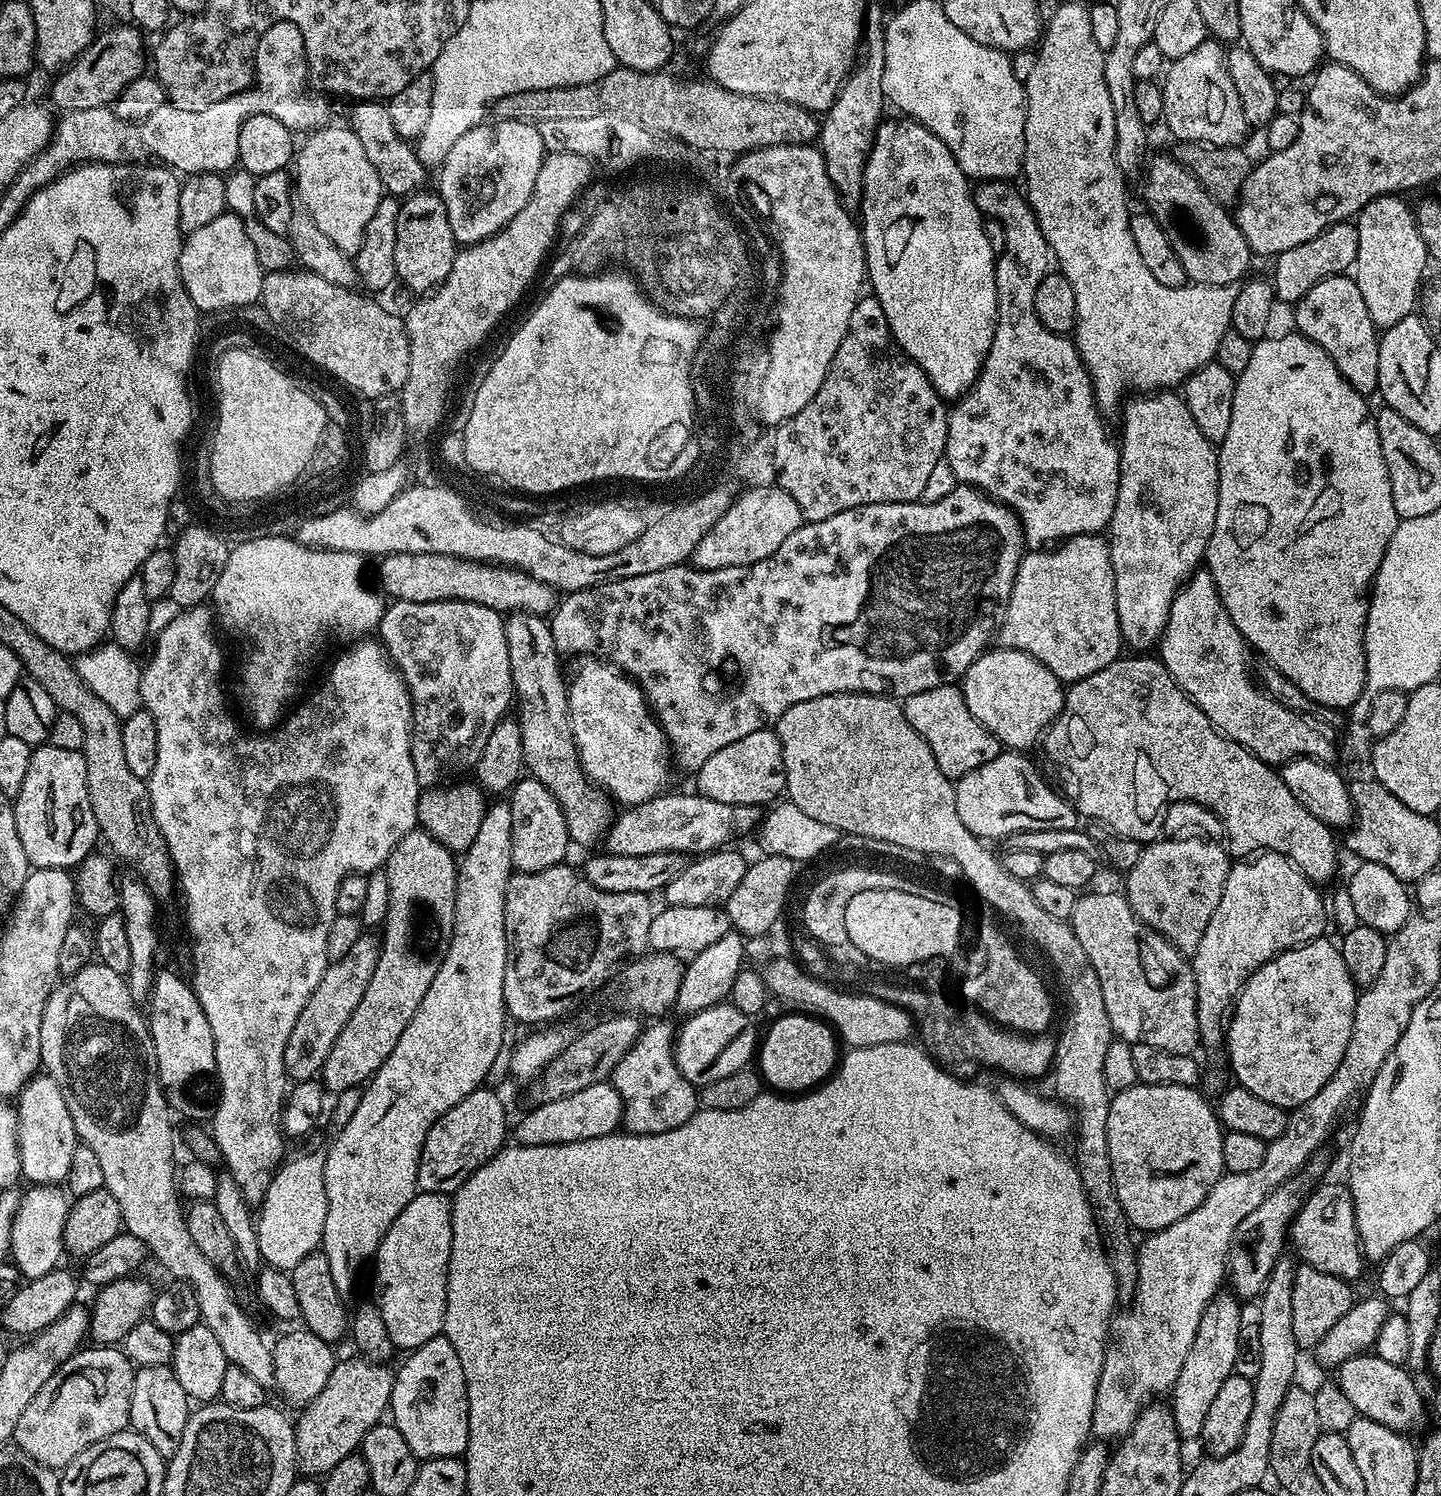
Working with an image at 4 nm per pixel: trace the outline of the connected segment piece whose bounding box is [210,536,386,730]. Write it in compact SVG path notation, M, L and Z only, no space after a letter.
M254 536L241 539L239 543L237 548L235 545L229 551L228 568L222 570L222 578L218 578L215 583L210 600L219 623L221 620L226 627L249 636L256 647L245 658L244 669L240 672L240 684L244 687L244 708L249 718L260 727L257 729L272 730L285 719L290 705L297 699L295 696L300 688L300 675L312 651L331 636L336 640L348 640L344 642L356 642L367 633L364 632L367 628L379 629L386 604L379 591L371 592L364 585L366 560L359 552L307 548L292 536Z

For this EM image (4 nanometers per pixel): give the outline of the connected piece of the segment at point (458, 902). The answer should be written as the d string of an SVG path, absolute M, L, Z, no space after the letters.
M489 803L485 810L485 816L482 818L482 824L478 829L478 834L475 835L474 842L470 843L469 848L462 853L458 860L456 893L454 894L454 930L450 938L450 946L446 950L446 958L442 962L438 974L434 974L434 982L430 982L430 990L426 990L426 998L422 998L422 1002L418 1002L418 1010L414 1010L414 1018L410 1018L406 1030L402 1030L402 1038L398 1038L398 1046L394 1046L394 1050L390 1050L390 1058L386 1058L386 1062L382 1062L382 1066L373 1074L372 1079L368 1081L366 1087L363 1089L358 1110L355 1111L350 1122L335 1133L337 1135L336 1141L326 1148L327 1156L324 1168L326 1220L322 1251L326 1254L326 1259L330 1262L330 1274L334 1277L334 1286L338 1286L338 1290L342 1294L348 1294L348 1292L355 1290L356 1283L360 1280L360 1271L364 1267L367 1269L373 1263L376 1251L386 1234L386 1230L390 1230L394 1218L398 1218L398 1214L402 1214L402 1210L406 1210L406 1206L416 1197L418 1191L416 1186L418 1162L422 1154L422 1142L426 1142L426 1134L430 1130L430 1126L434 1126L434 1122L438 1122L438 1118L442 1118L442 1114L446 1114L446 1110L458 1106L458 1102L462 1102L462 1098L466 1098L466 1094L470 1094L475 1088L481 1087L487 1081L484 1079L489 1079L494 1058L498 1058L498 1050L505 1047L504 1020L506 1021L506 1009L504 1006L504 971L506 970L506 962L508 961L508 943L506 942L506 926L504 925L504 903L506 902L508 879L514 874L512 855L510 854L511 845L511 803Z

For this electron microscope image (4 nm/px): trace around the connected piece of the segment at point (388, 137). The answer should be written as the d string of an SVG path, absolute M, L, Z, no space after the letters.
M356 102L351 106L353 108L350 127L354 134L358 134L358 142L362 142L366 159L373 164L385 193L403 198L421 191L425 187L424 179L430 176L429 169L425 168L422 162L418 162L415 147L409 141L403 140L398 130L394 130L388 107L380 102Z

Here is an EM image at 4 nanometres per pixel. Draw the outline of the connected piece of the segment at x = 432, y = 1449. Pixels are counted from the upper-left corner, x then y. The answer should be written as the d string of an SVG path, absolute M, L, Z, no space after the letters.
M444 1335L430 1338L421 1348L407 1353L404 1365L394 1372L390 1420L406 1438L421 1461L443 1456L463 1457L468 1445L468 1395L462 1362Z

